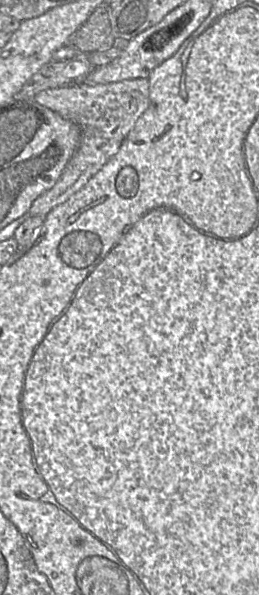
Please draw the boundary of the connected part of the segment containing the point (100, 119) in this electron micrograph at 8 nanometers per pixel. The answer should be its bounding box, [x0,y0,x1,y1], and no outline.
[29,78,149,217]

